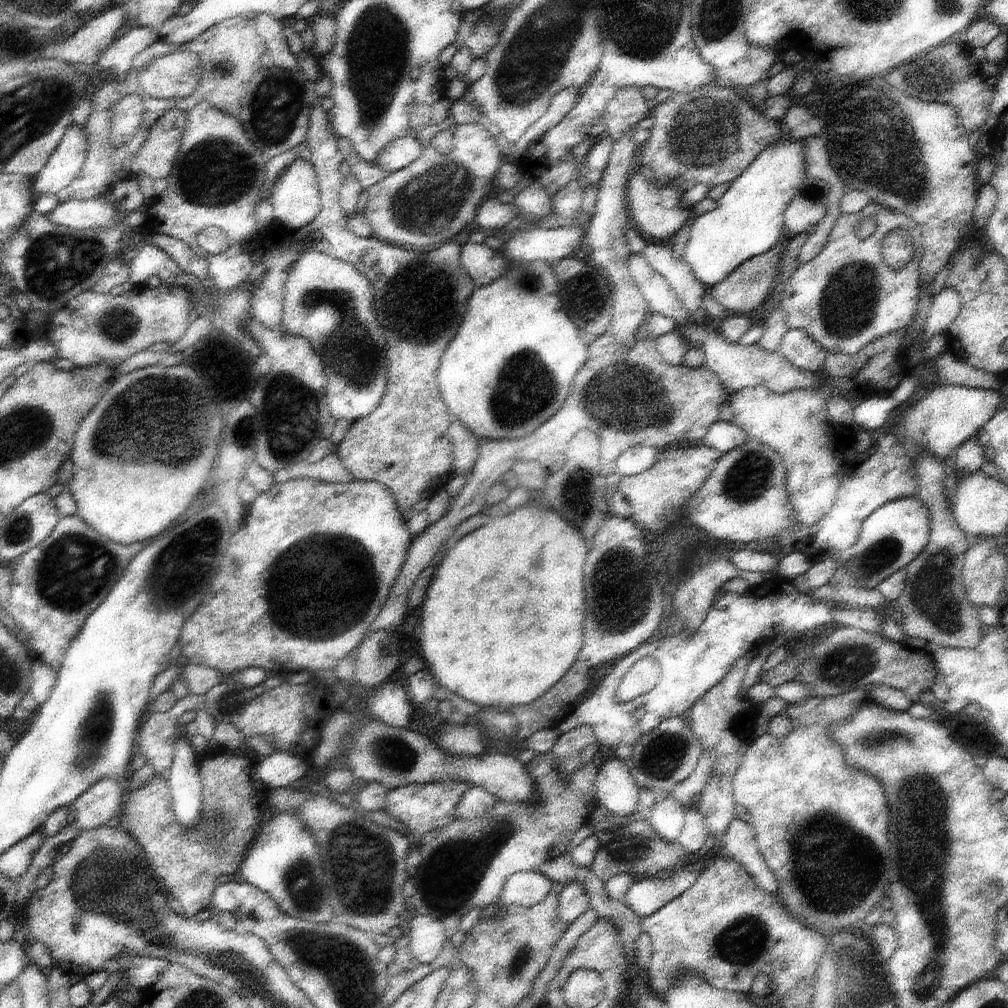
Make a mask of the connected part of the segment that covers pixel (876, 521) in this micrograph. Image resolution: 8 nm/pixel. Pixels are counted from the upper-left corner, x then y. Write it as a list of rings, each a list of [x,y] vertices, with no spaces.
[[[899,498],[893,502],[883,504],[877,508],[861,526],[861,532],[857,536],[857,542],[849,548],[849,564],[845,564],[847,578],[851,580],[851,586],[857,588],[877,588],[881,582],[885,582],[891,574],[899,572],[901,568],[907,568],[923,552],[923,548],[929,542],[931,536],[931,522],[929,512],[923,506],[923,500],[917,498]]]

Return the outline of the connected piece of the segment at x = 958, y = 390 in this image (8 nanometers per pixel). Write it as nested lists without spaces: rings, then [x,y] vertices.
[[[931,386],[913,406],[909,406],[897,430],[905,440],[911,440],[917,448],[925,448],[937,460],[947,460],[969,438],[983,432],[983,426],[1001,408],[1001,394],[995,390],[961,388],[961,386]]]

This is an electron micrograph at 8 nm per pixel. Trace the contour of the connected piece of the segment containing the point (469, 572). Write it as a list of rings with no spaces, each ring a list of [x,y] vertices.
[[[529,502],[527,506],[507,514],[507,516],[489,516],[485,514],[485,524],[481,528],[477,528],[471,534],[465,534],[455,546],[451,546],[451,550],[447,552],[447,556],[443,558],[443,562],[437,568],[437,574],[427,590],[427,598],[421,604],[419,612],[423,614],[423,632],[419,638],[419,648],[421,648],[421,656],[425,658],[425,664],[429,666],[435,684],[441,684],[443,688],[447,688],[449,692],[475,702],[481,708],[493,708],[493,706],[503,706],[503,708],[517,708],[517,706],[525,706],[531,704],[535,700],[539,700],[543,694],[547,694],[547,690],[551,690],[563,676],[565,672],[575,664],[581,646],[583,646],[583,624],[585,624],[585,594],[583,594],[583,568],[585,568],[585,560],[587,560],[589,548],[581,536],[581,532],[567,522],[563,516],[559,516],[559,512],[545,508],[537,502]]]

